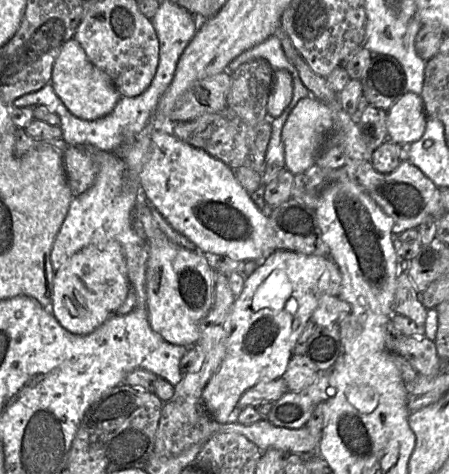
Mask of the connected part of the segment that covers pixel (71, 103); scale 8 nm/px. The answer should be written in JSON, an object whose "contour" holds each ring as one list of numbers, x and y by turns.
{"contour":[[75,39,67,41,62,46,53,65,50,83,66,108,83,120,97,120,108,115,122,98,111,78,90,62,85,51]]}

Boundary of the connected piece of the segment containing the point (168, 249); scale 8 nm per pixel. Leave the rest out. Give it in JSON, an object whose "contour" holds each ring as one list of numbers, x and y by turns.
{"contour":[[149,201,135,204,135,219,142,223,150,246,146,273,148,320,151,328,167,342,193,347,214,296,215,269,204,255,180,247,169,240,153,219]]}

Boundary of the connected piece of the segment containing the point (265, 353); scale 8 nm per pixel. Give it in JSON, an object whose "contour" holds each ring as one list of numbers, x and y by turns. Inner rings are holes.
{"contour":[[279,249,270,254,250,275,245,277,243,290,236,296,228,315,229,335,224,360,204,388,203,402,217,423,226,423,237,408,243,393,258,383,270,382,283,377,299,335,323,294,338,296,342,277,330,257,307,255]]}

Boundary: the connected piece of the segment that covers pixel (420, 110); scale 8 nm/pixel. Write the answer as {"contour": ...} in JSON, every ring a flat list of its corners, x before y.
{"contour":[[406,91,387,111,388,139,404,144,416,142,423,136,427,120,420,95]]}

